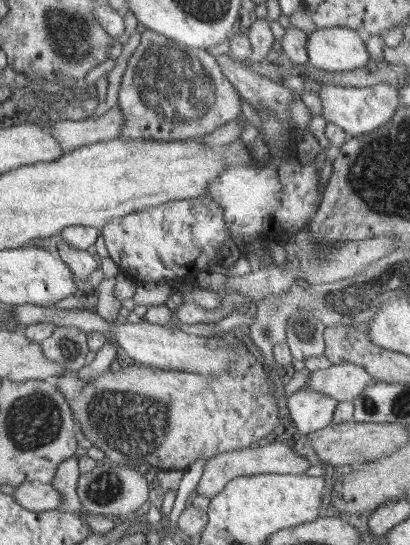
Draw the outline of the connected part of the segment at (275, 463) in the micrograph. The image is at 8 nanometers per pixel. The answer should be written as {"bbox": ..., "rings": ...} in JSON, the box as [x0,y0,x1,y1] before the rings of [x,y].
{"bbox":[195,444,310,499],"rings":[[[282,444],[282,456],[274,452],[264,452],[260,454],[260,450],[231,450],[230,452],[222,452],[217,454],[210,461],[206,462],[204,472],[198,483],[195,493],[200,496],[214,499],[222,489],[230,483],[234,478],[242,477],[243,475],[260,475],[260,474],[303,474],[310,468],[310,462],[306,458],[302,458],[296,450],[292,450],[288,444]]]}

